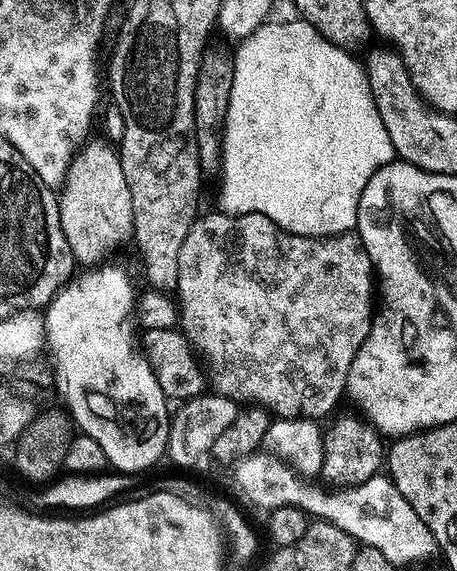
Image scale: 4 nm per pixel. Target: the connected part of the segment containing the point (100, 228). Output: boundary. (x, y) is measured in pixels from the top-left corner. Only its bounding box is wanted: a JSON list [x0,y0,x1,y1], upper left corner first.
[59,140,134,267]

